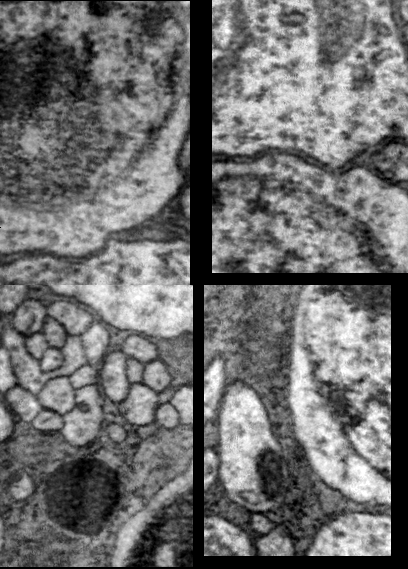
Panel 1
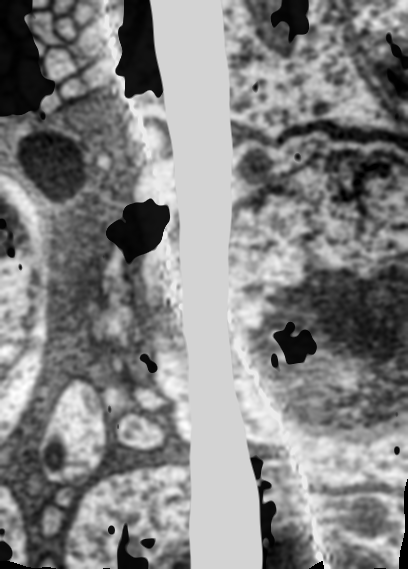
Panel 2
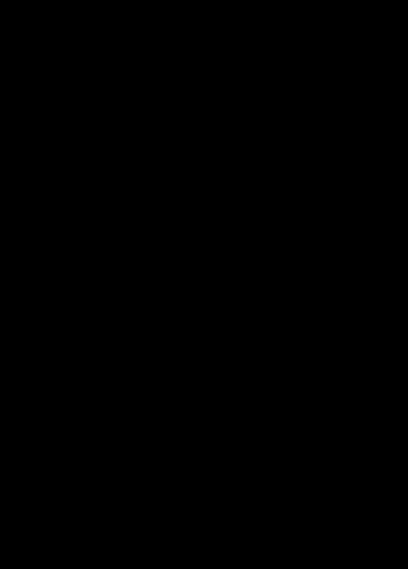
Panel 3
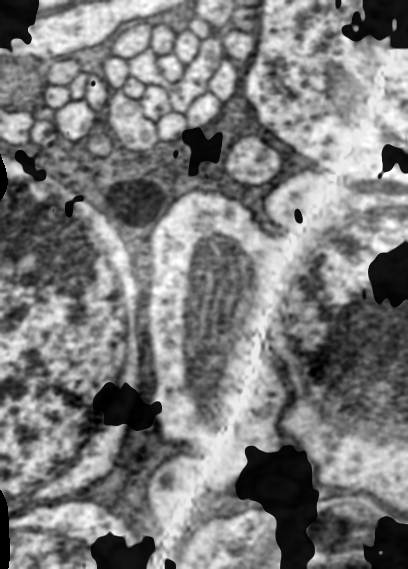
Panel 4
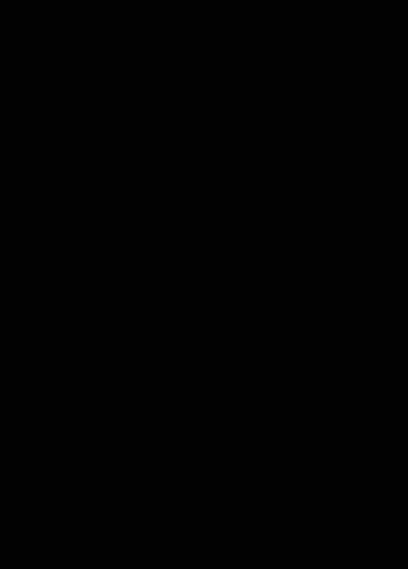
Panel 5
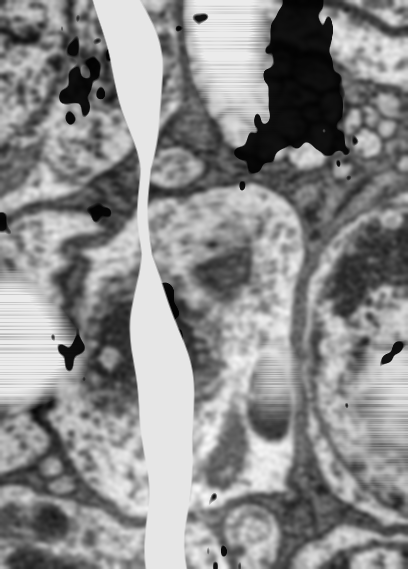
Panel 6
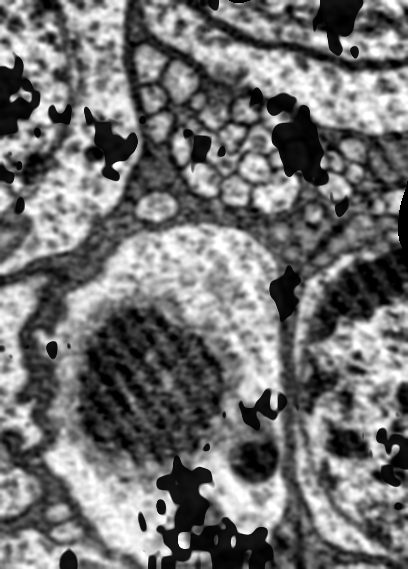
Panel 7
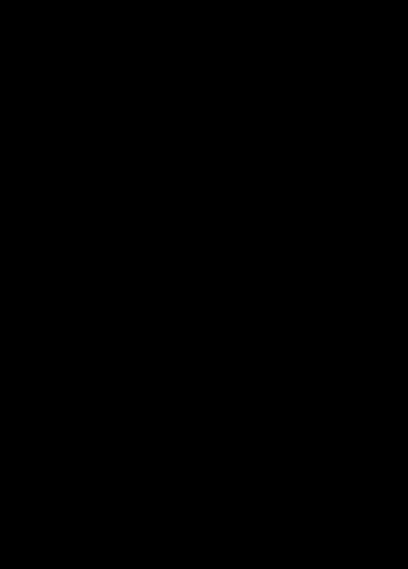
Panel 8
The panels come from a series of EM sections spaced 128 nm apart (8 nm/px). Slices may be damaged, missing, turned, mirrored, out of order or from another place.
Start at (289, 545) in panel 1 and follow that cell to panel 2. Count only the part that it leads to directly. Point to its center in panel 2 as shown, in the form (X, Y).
(52, 519)

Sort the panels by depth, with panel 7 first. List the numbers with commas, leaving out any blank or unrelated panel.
7, 6, 4, 2, 1

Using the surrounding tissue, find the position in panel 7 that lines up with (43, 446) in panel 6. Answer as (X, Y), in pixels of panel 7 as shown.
(62, 494)

